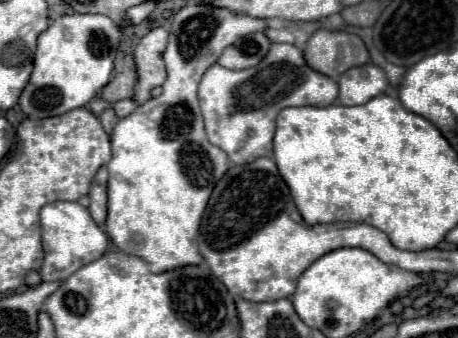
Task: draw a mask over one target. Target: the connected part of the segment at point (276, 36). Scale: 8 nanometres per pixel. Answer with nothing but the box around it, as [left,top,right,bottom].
[265,30,295,44]

